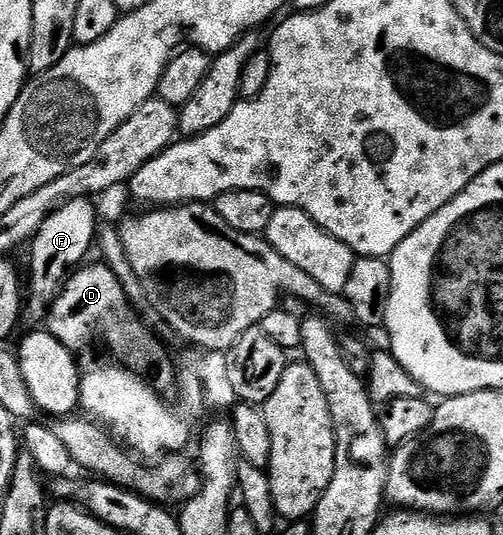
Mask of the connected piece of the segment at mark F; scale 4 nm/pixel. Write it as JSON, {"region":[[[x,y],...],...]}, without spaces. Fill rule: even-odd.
{"region":[[[79,197],[78,199],[70,199],[70,203],[66,203],[62,207],[58,207],[58,211],[54,211],[46,219],[46,223],[42,223],[42,227],[38,227],[38,231],[32,237],[30,242],[30,250],[32,254],[28,257],[28,277],[26,273],[26,317],[32,321],[36,321],[45,316],[48,310],[52,308],[52,300],[59,295],[61,289],[64,288],[65,281],[72,276],[73,272],[85,264],[88,252],[93,252],[94,242],[96,239],[96,226],[98,224],[96,216],[95,204],[87,197]]]}

